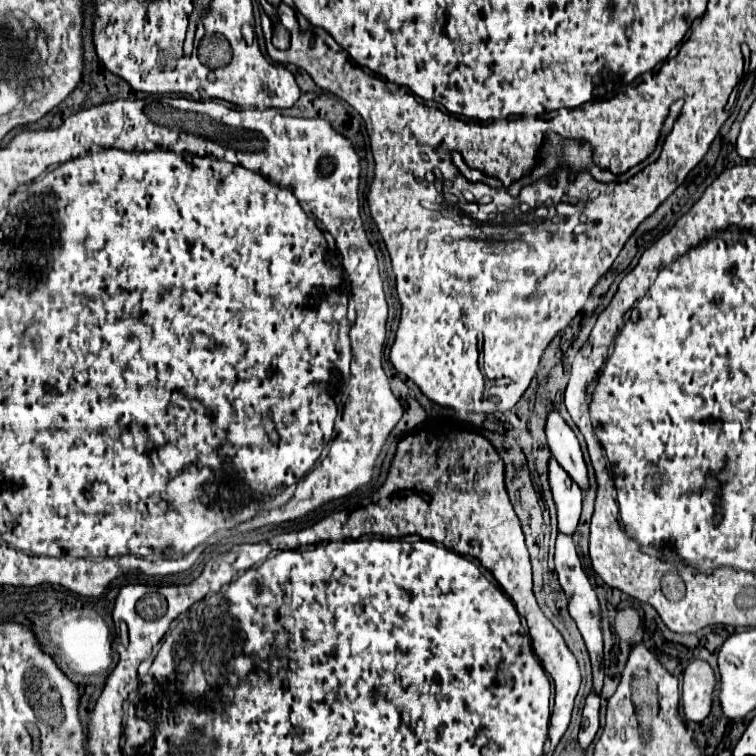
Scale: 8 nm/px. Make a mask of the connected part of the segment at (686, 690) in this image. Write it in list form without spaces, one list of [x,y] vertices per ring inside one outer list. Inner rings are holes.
[[[694,660],[683,672],[681,706],[688,720],[702,722],[712,710],[716,674],[704,660]]]

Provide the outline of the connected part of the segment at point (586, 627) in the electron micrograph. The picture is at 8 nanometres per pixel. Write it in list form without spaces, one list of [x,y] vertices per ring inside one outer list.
[[[558,532],[558,538],[556,538],[556,574],[558,574],[560,586],[564,588],[564,592],[568,596],[568,608],[572,608],[572,612],[574,612],[572,620],[576,622],[576,626],[578,626],[584,642],[586,642],[588,652],[592,652],[592,656],[596,656],[596,652],[602,652],[602,628],[600,628],[598,598],[596,598],[594,588],[588,582],[588,576],[582,570],[582,564],[580,564],[578,552],[574,548],[572,536],[566,536],[562,532]]]

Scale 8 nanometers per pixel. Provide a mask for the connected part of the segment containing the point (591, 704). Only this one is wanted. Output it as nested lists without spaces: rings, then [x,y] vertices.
[[[590,694],[586,698],[586,704],[584,704],[584,712],[582,712],[582,728],[580,728],[580,734],[578,734],[578,742],[582,748],[588,748],[590,742],[596,738],[596,732],[598,732],[598,714],[600,714],[600,696],[598,694]]]

